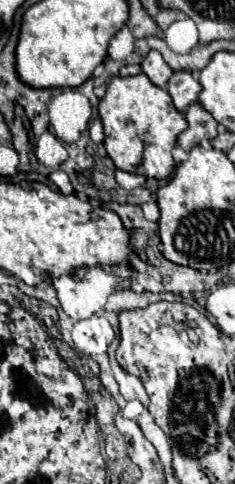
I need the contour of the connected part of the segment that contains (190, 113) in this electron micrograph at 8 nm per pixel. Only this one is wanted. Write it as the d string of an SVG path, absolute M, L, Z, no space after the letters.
M200 103L190 105L184 117L188 121L188 129L178 135L178 143L176 143L184 151L190 151L194 145L208 143L218 135L218 123Z

